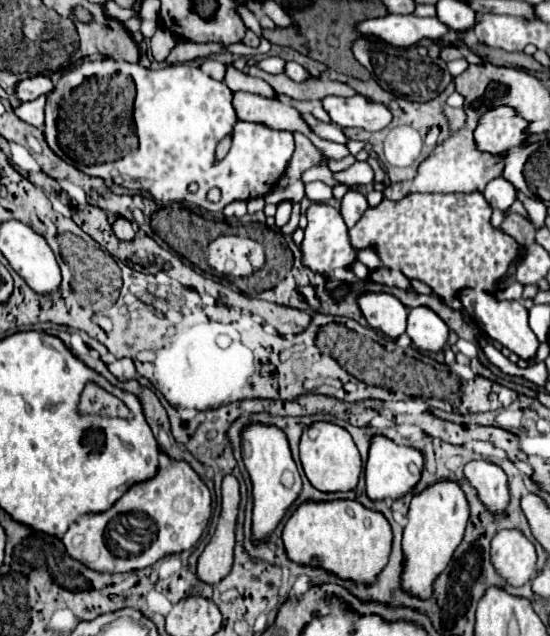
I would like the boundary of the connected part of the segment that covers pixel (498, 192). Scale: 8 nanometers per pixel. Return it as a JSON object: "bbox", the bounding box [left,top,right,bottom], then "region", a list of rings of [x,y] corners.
{"bbox":[483,177,517,211],"region":[[[497,177],[497,179],[493,179],[493,181],[485,187],[483,197],[487,199],[487,203],[489,203],[493,209],[507,211],[507,209],[515,203],[517,191],[515,191],[515,187],[513,187],[509,181],[505,181],[503,177]]]}

